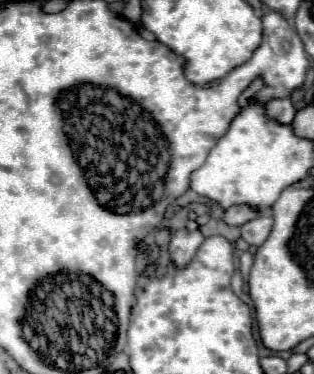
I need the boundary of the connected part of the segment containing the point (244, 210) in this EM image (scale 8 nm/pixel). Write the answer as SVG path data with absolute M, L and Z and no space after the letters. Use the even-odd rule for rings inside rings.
M233 205L225 211L225 223L227 225L243 225L245 221L251 221L259 215L261 215L261 211L249 207L249 205Z

